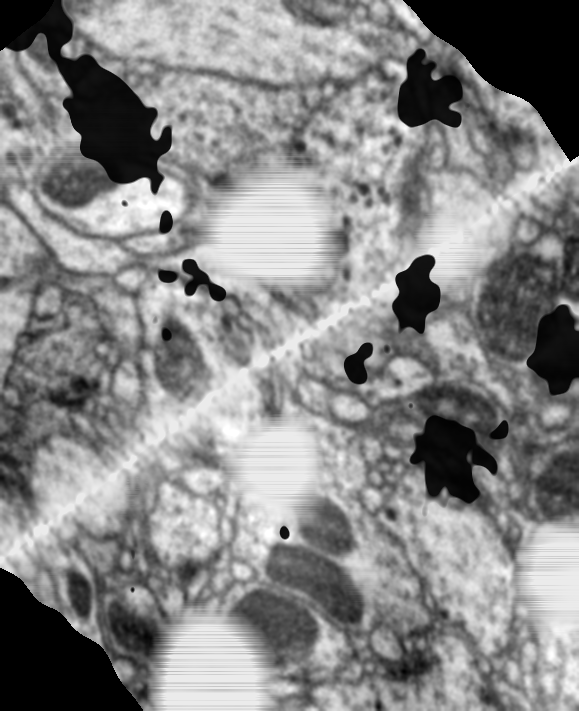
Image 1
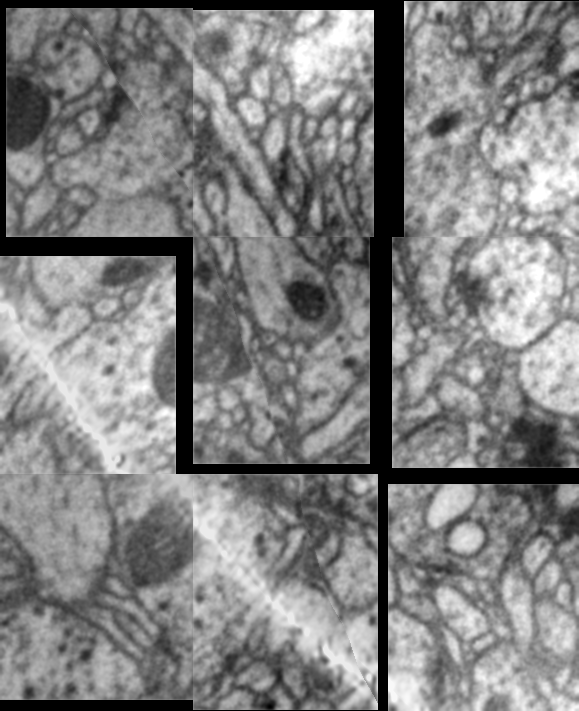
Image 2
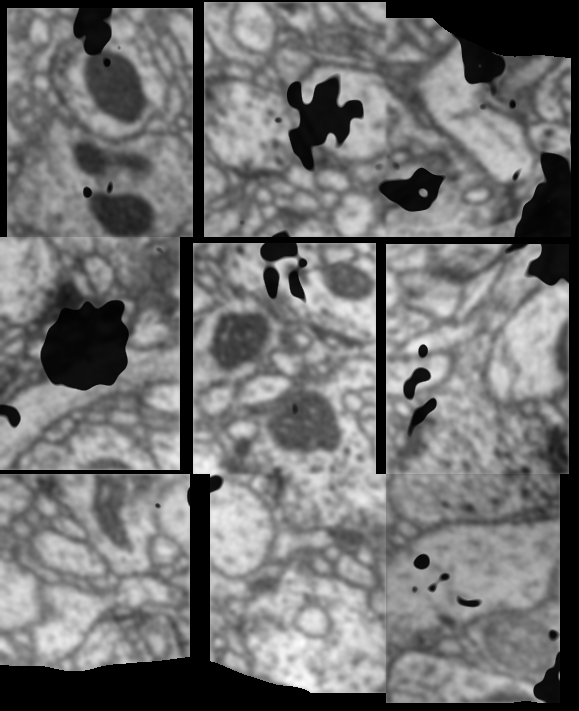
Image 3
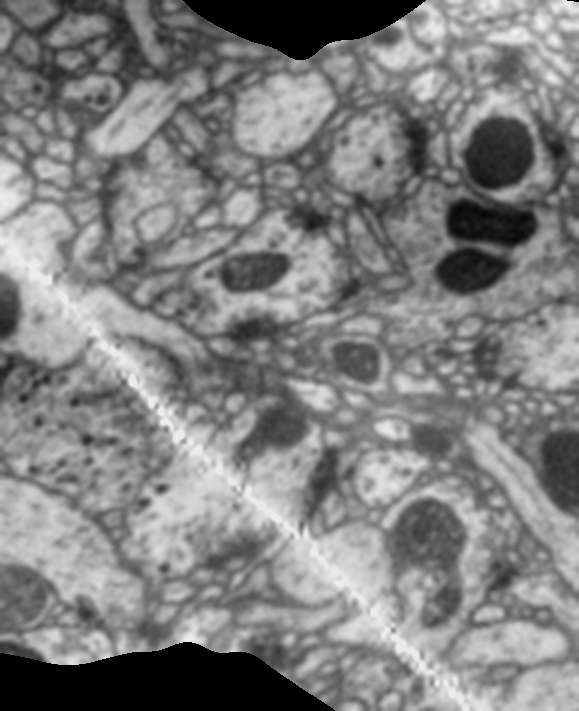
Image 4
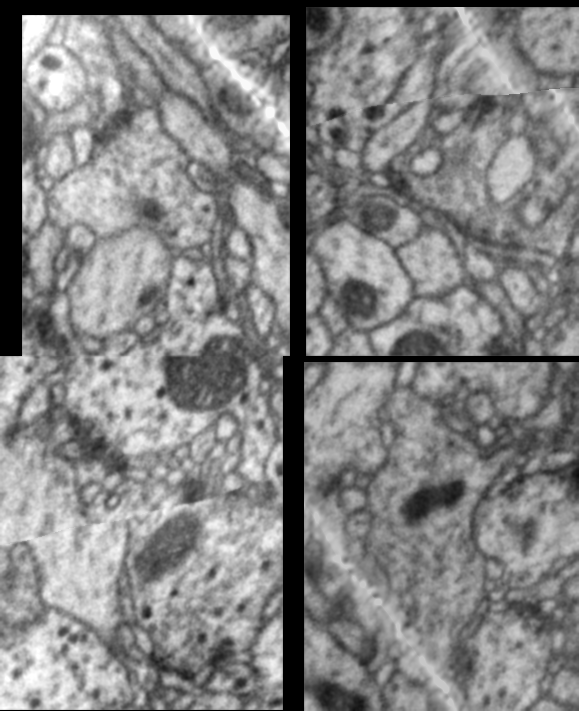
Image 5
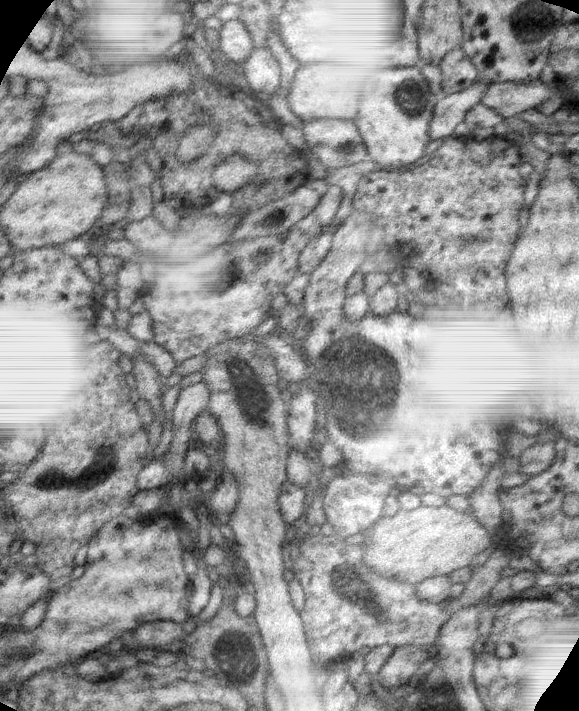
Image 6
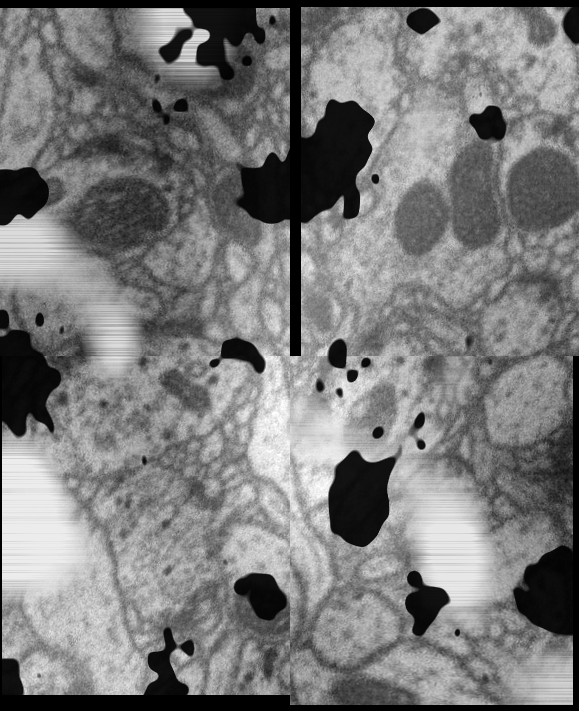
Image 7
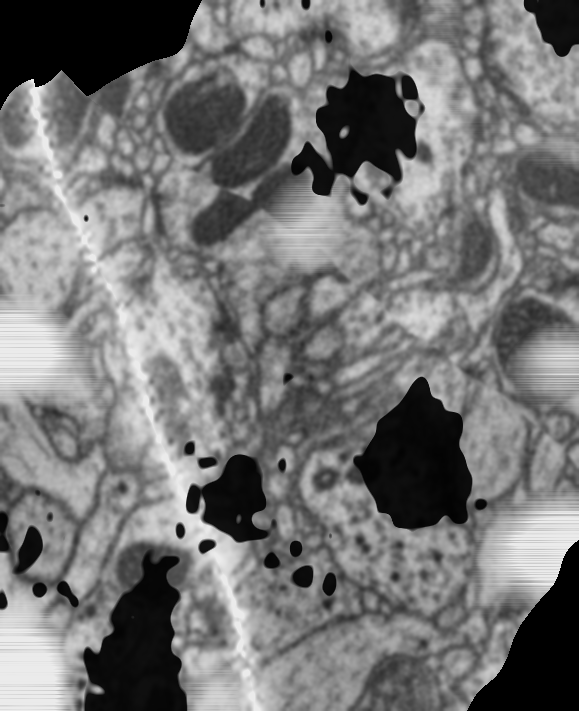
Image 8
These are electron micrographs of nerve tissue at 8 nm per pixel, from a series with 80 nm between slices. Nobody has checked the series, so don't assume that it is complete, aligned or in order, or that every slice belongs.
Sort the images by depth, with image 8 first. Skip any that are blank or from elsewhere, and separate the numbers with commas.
8, 1, 7, 4, 3, 6, 5, 2

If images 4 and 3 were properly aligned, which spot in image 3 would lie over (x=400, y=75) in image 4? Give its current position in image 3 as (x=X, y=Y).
(x=234, y=52)

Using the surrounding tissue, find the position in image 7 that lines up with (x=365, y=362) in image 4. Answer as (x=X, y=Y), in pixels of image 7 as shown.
(x=314, y=300)

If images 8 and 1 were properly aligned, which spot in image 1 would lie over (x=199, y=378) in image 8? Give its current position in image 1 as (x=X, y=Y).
(x=222, y=362)

